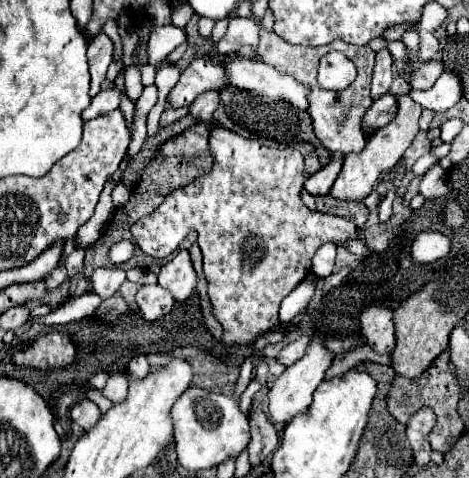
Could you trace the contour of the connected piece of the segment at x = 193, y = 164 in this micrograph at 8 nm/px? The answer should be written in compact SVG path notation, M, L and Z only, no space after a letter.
M195 123L195 125L191 125L187 131L183 131L181 135L169 139L169 141L163 145L161 153L145 167L143 175L141 175L141 181L139 181L139 185L133 189L131 199L127 201L127 205L115 209L113 219L111 219L111 223L107 225L105 233L101 235L101 239L99 239L95 245L87 247L83 267L85 267L87 279L89 279L89 287L87 287L89 293L93 293L93 283L91 283L93 271L95 271L97 267L113 267L113 263L109 261L109 249L111 249L111 245L117 243L117 241L123 241L123 239L129 239L131 243L135 243L129 229L131 229L131 225L133 225L137 219L141 219L141 217L149 215L151 211L155 211L155 209L159 207L159 203L163 203L165 195L169 195L171 191L175 191L175 189L179 189L179 187L185 187L191 179L199 177L203 171L209 171L209 167L211 167L211 155L209 155L209 143L207 143L207 139L209 139L209 123Z

